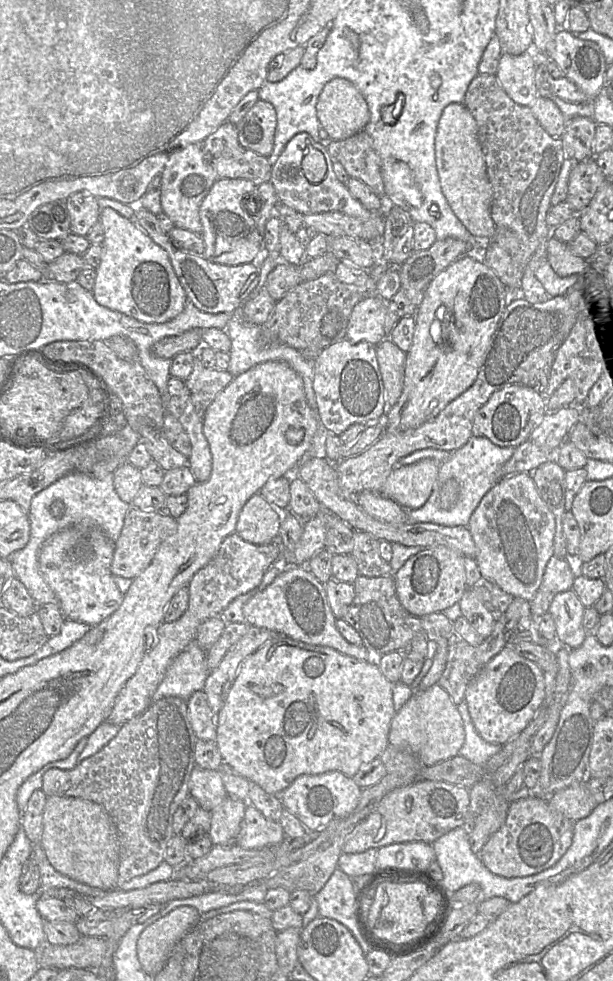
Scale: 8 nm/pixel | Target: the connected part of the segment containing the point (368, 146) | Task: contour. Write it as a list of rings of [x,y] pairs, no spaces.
[[[364,131],[344,140],[333,140],[328,154],[343,165],[349,177],[363,181],[377,196],[384,197],[382,161],[372,138]]]

